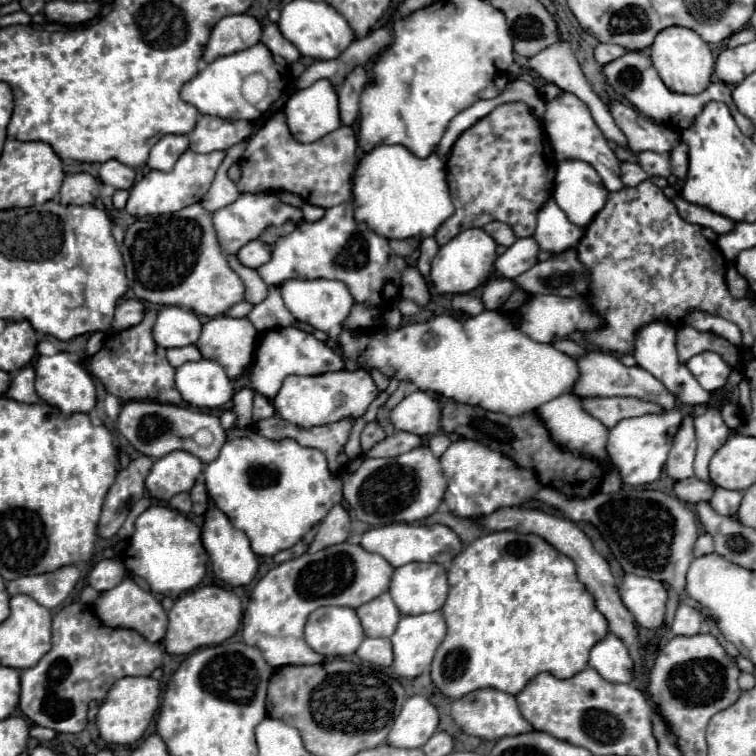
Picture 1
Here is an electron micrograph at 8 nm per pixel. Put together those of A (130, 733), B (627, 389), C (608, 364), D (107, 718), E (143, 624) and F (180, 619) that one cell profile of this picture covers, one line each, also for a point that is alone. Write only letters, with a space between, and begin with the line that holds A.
A D
B C
E
F

